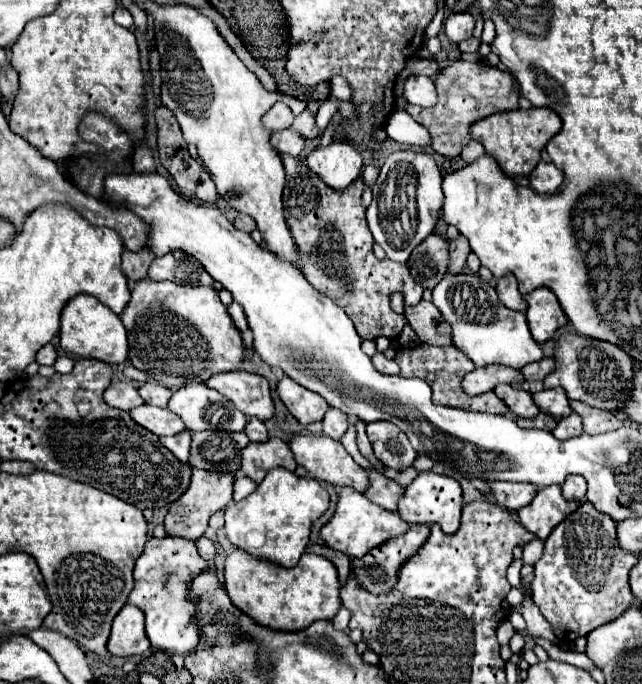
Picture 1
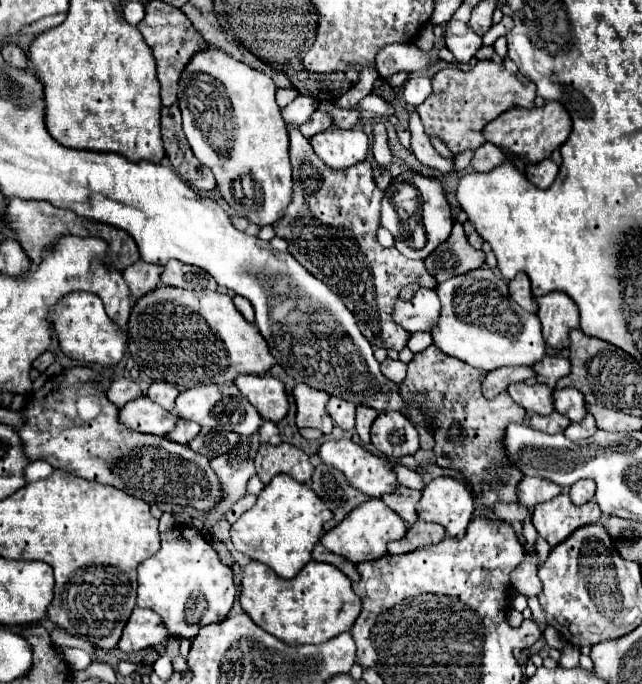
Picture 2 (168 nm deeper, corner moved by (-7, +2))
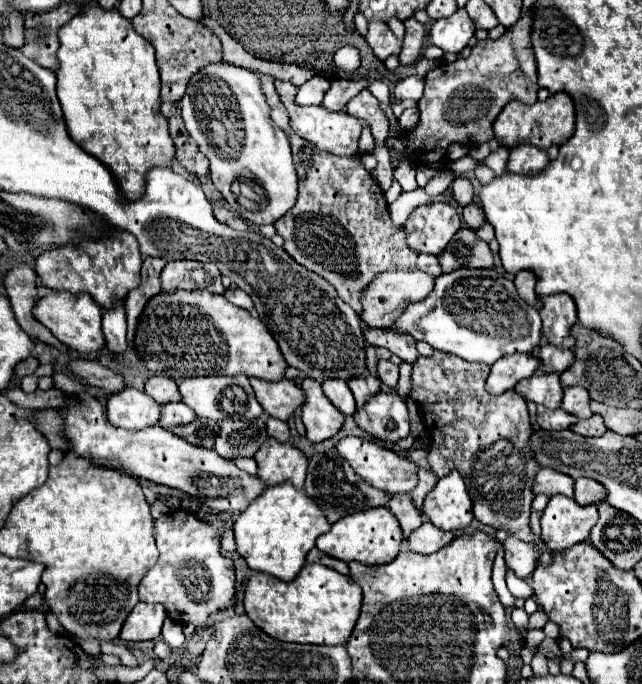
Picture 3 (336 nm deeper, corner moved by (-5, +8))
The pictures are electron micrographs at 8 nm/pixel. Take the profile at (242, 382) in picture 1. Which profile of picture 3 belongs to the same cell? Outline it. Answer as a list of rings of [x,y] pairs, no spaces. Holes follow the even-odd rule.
[[[250,378],[250,384],[256,392],[256,400],[272,418],[288,420],[296,408],[304,404],[304,392],[292,380],[266,382],[260,378]]]

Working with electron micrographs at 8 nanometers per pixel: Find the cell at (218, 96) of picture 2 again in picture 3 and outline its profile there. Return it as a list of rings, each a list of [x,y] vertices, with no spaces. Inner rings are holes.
[[[226,62],[206,66],[196,76],[192,76],[188,84],[186,96],[182,98],[182,118],[190,136],[200,146],[200,152],[204,152],[210,160],[210,178],[214,186],[242,218],[256,226],[274,224],[282,214],[286,214],[296,204],[298,176],[292,162],[290,142],[286,134],[270,118],[270,108],[260,90],[260,78],[256,76],[256,72]],[[240,188],[242,192],[238,192]],[[248,202],[254,202],[256,208],[248,210]]]

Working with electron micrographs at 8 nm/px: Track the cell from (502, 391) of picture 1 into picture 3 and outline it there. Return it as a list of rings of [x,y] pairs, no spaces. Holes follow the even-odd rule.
[[[542,374],[524,378],[514,388],[522,398],[542,404],[546,408],[558,408],[562,404],[564,388],[560,386],[560,374]]]

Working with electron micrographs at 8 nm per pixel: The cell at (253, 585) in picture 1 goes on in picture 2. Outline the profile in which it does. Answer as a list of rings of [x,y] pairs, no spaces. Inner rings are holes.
[[[310,560],[294,580],[282,580],[262,562],[248,562],[242,570],[240,584],[242,610],[266,632],[286,644],[320,644],[326,642],[354,624],[360,614],[362,602],[352,592],[350,580],[326,562]]]

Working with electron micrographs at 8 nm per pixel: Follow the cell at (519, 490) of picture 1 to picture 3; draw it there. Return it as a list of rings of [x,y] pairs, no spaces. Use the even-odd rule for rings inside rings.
[[[542,468],[534,480],[534,494],[572,496],[574,494],[574,478],[570,478],[568,474],[562,474],[562,472],[554,472],[552,468]]]

